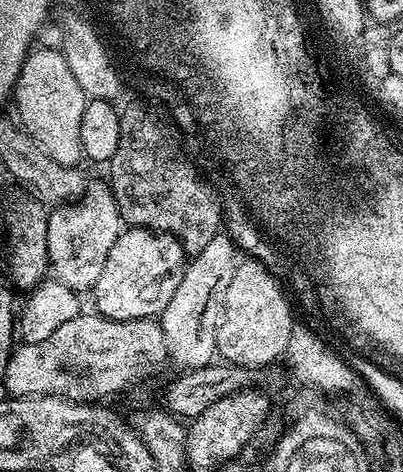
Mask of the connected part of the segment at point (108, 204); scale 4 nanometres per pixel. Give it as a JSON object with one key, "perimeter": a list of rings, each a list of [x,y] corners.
{"perimeter":[[[89,184],[83,197],[55,206],[48,215],[48,262],[55,280],[61,281],[76,293],[84,295],[95,290],[102,267],[106,267],[106,255],[122,231],[120,212],[116,206],[115,195],[107,184]]]}

